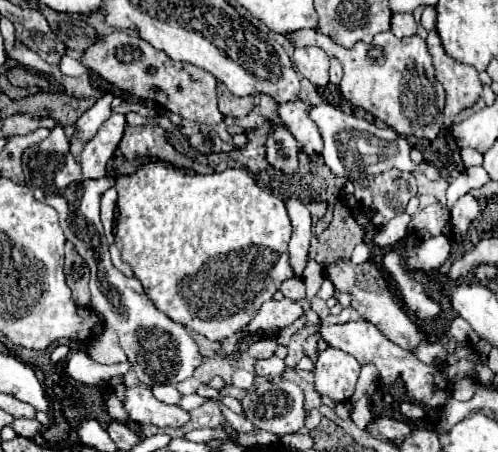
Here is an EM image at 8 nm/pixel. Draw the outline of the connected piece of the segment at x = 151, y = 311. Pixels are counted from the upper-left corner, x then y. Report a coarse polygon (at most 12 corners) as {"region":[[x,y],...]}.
{"region":[[58,122],[22,154],[90,268],[90,306],[146,386],[204,362],[190,332],[110,262],[100,198]]}

